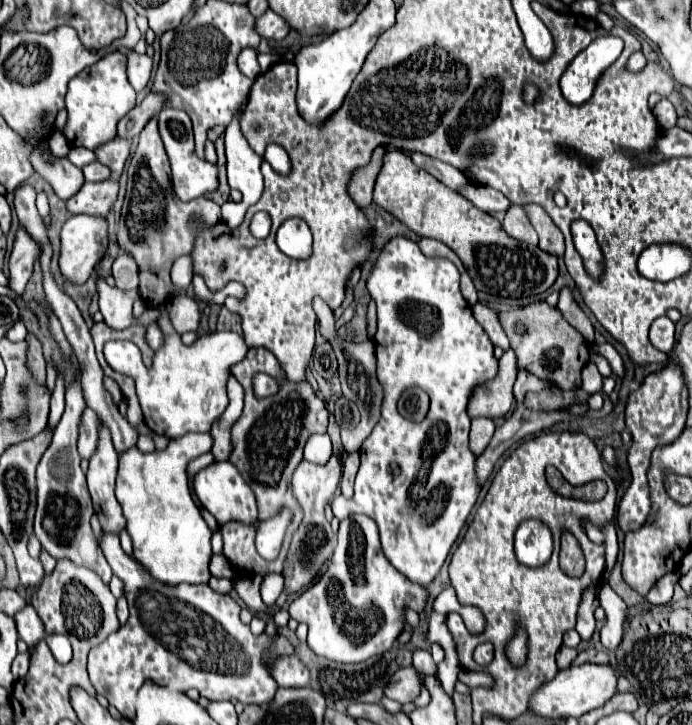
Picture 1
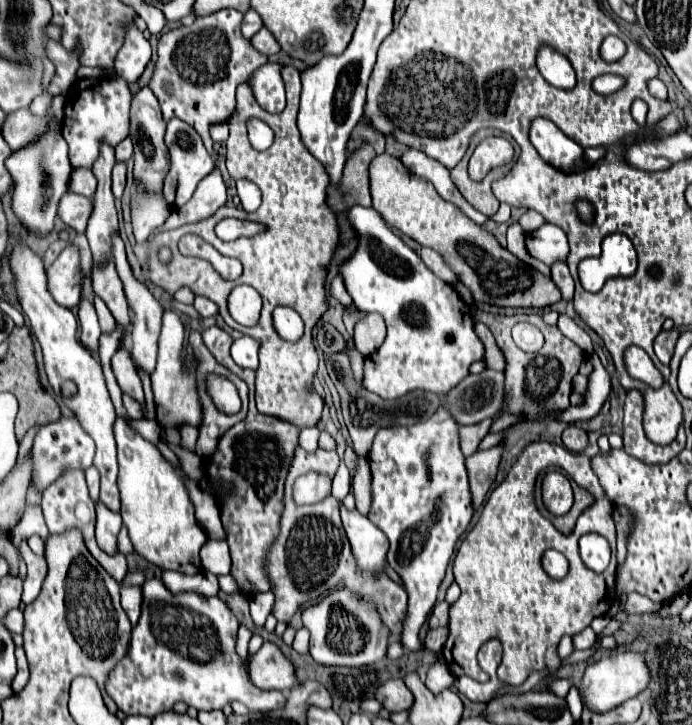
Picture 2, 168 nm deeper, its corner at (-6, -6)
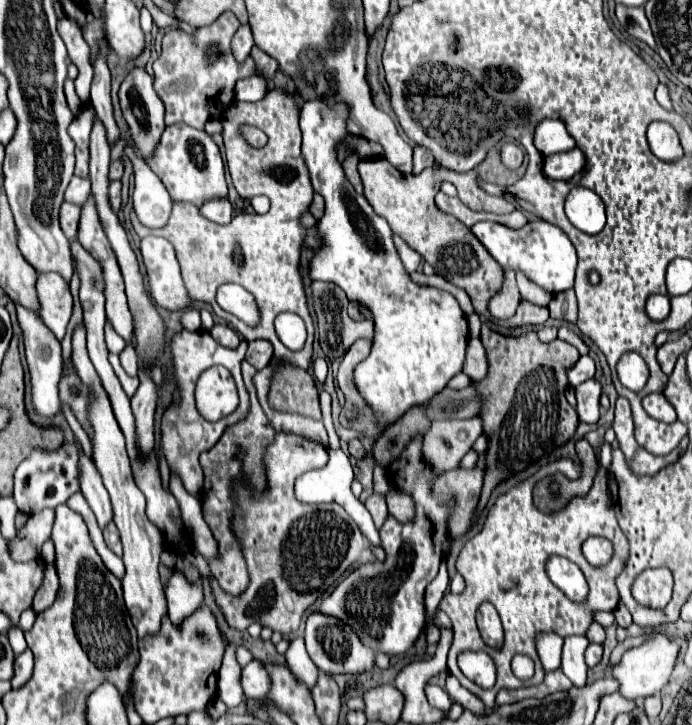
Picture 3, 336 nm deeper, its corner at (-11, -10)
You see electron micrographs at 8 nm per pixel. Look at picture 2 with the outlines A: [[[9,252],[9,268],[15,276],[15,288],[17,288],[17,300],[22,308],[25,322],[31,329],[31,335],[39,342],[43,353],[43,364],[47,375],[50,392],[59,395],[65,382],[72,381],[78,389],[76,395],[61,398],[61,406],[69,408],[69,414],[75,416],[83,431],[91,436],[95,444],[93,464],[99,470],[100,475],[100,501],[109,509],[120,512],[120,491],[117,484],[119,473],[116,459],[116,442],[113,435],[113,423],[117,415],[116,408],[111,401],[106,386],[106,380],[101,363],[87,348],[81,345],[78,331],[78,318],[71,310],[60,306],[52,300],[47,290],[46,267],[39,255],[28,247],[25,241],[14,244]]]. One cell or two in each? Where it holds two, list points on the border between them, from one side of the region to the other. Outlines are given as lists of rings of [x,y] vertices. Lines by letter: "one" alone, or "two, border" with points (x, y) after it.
A: one

